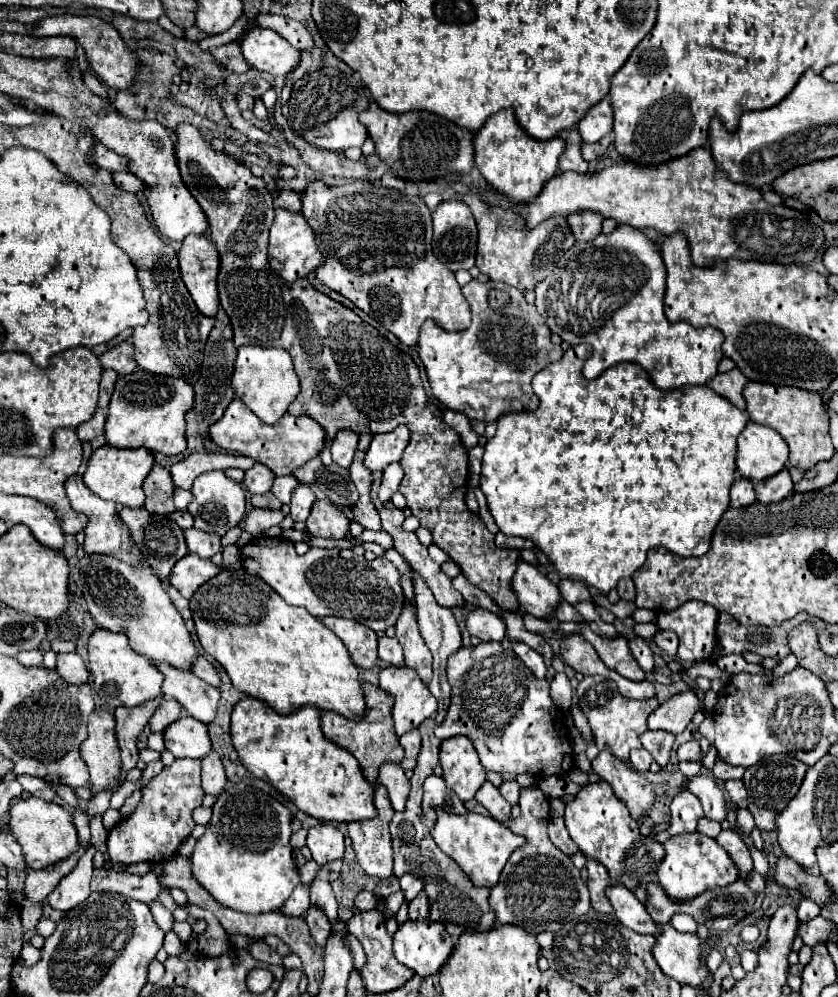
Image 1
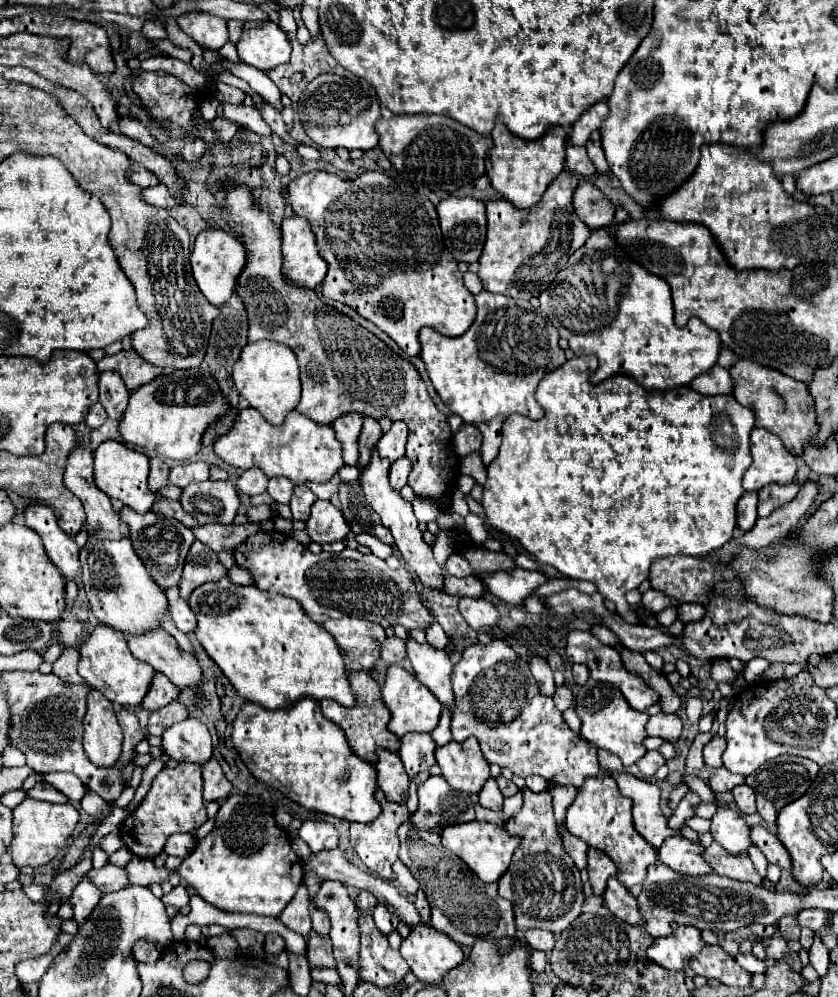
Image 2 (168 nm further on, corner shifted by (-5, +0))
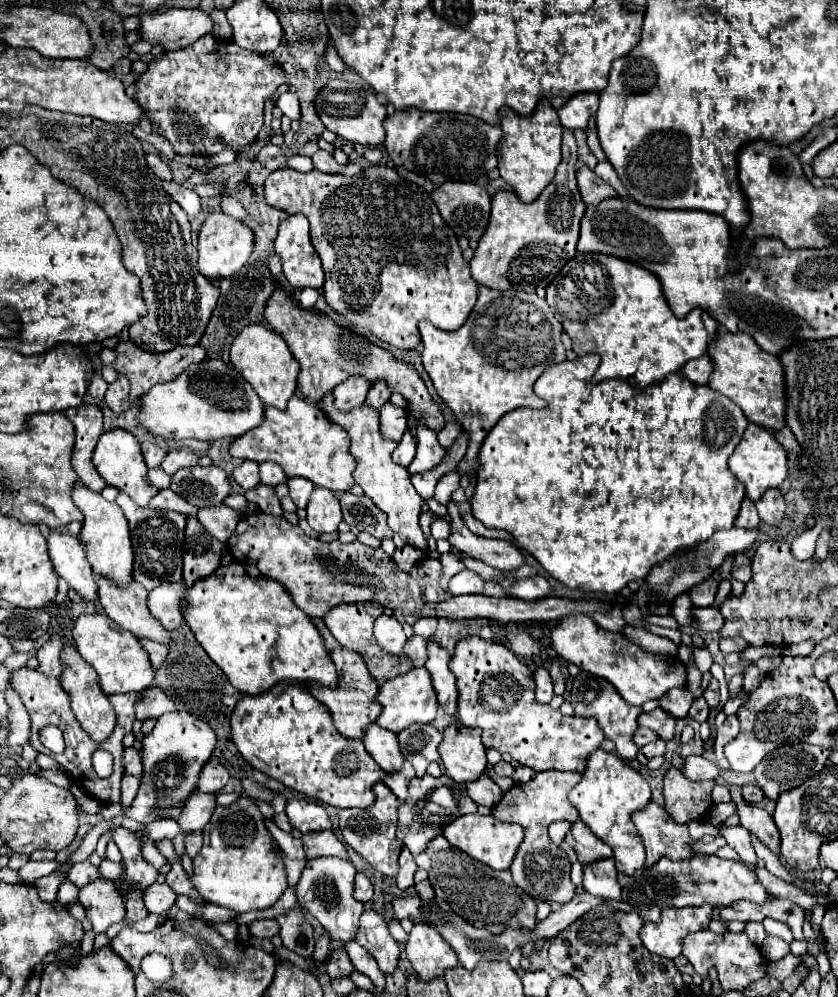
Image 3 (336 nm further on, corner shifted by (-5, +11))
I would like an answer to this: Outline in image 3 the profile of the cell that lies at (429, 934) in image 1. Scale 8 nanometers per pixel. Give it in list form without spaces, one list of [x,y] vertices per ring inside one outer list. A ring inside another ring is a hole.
[[[414,925],[406,943],[406,955],[422,981],[442,977],[448,967],[458,965],[454,949],[430,925]]]

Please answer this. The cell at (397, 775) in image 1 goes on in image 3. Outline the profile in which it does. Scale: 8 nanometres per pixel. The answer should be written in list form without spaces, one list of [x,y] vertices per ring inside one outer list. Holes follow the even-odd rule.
[[[374,723],[374,725],[370,725],[370,729],[366,729],[366,737],[362,737],[362,743],[364,743],[366,751],[374,757],[374,761],[386,773],[394,773],[402,767],[404,757],[402,757],[400,747],[398,747],[396,733],[382,729]]]

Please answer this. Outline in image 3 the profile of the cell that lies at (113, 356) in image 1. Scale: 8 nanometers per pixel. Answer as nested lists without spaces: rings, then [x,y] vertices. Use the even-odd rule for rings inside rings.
[[[122,341],[118,343],[114,349],[102,349],[100,353],[100,361],[104,365],[110,365],[114,367],[120,375],[124,375],[128,381],[130,381],[130,399],[132,401],[140,401],[140,397],[144,393],[150,391],[152,385],[156,383],[166,383],[166,381],[172,381],[174,377],[178,377],[188,365],[192,363],[200,363],[206,359],[206,349],[202,345],[192,345],[192,347],[176,347],[172,351],[166,351],[166,353],[150,353],[150,351],[144,351],[140,349],[138,345],[134,345],[132,341]]]

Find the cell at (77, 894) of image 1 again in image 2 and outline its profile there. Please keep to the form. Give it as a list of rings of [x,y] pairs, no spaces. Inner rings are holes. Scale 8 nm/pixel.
[[[82,876],[80,882],[76,884],[72,896],[68,898],[72,910],[74,910],[74,920],[76,922],[84,922],[88,918],[88,914],[92,912],[92,908],[98,904],[102,892],[92,884],[92,880],[88,876]]]

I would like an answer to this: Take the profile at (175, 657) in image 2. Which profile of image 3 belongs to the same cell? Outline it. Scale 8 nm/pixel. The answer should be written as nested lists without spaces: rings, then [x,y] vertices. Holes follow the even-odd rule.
[[[98,577],[98,593],[100,605],[116,625],[136,637],[148,637],[164,645],[172,643],[168,631],[150,615],[146,605],[148,591],[140,583],[132,581],[130,585],[114,585],[114,581]]]

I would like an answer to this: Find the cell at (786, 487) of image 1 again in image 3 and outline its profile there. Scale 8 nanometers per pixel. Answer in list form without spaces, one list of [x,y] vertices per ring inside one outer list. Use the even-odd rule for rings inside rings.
[[[770,489],[766,495],[762,495],[762,499],[756,503],[758,515],[766,525],[772,527],[780,527],[782,519],[784,519],[784,497],[778,489]]]

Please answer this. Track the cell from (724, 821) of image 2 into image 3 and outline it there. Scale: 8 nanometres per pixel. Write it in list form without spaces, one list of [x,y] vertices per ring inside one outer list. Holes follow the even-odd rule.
[[[736,825],[736,827],[722,827],[720,833],[724,835],[726,843],[740,855],[740,859],[746,863],[746,865],[756,865],[756,853],[750,845],[750,833],[742,827],[742,825]]]

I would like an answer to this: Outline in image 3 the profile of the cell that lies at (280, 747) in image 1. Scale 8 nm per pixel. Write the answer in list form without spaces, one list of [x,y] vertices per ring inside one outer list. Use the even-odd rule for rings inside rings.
[[[280,681],[278,685],[274,685],[274,689],[268,689],[266,693],[242,695],[238,699],[238,705],[234,707],[234,713],[230,715],[230,725],[232,725],[234,745],[252,767],[278,779],[286,787],[304,793],[310,799],[318,799],[338,809],[344,807],[368,809],[374,803],[374,793],[372,793],[374,783],[384,783],[386,787],[390,787],[400,801],[408,797],[408,781],[414,777],[412,765],[406,761],[398,773],[384,773],[378,767],[378,763],[368,755],[362,741],[350,741],[348,737],[342,737],[334,729],[328,709],[322,703],[314,701],[312,693],[302,683]]]

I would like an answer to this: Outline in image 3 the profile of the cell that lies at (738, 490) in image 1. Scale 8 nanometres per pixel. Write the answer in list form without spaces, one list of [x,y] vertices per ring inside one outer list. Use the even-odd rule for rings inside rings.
[[[746,497],[734,525],[736,525],[736,527],[742,527],[742,529],[756,529],[758,523],[760,523],[760,517],[758,517],[758,513],[756,513],[756,509],[754,509],[754,501],[750,501],[750,499]]]

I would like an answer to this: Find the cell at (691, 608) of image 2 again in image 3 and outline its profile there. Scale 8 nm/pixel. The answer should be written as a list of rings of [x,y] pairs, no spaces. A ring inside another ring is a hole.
[[[712,575],[710,579],[698,583],[692,591],[690,591],[690,597],[692,597],[692,603],[696,607],[708,607],[714,603],[714,595],[716,595],[716,589],[718,589],[718,583],[720,583],[720,577],[718,575]]]

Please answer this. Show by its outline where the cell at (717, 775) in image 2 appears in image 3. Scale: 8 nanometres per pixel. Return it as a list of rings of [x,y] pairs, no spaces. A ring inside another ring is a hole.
[[[688,755],[684,759],[684,769],[682,773],[690,779],[690,781],[704,781],[704,779],[718,779],[720,777],[720,769],[714,761],[706,759],[706,757],[698,757],[698,755]]]

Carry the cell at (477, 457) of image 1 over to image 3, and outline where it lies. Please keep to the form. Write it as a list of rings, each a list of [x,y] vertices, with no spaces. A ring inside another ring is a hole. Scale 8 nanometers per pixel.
[[[480,287],[478,303],[458,331],[436,329],[430,321],[420,321],[418,329],[422,335],[422,365],[444,405],[452,409],[470,437],[466,457],[456,471],[474,473],[480,445],[504,413],[518,407],[546,407],[546,401],[534,393],[532,385],[544,369],[566,361],[566,351],[560,343],[562,325],[536,293]]]

